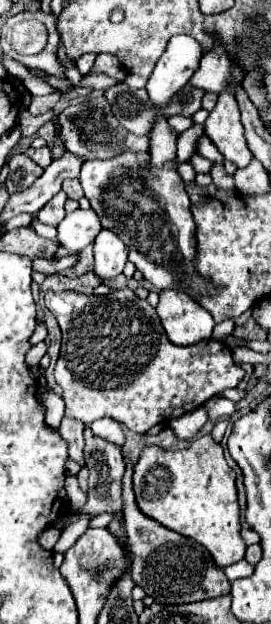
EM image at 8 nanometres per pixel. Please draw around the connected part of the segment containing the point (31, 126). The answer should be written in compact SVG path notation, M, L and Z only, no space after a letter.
M28 110L19 113L19 126L22 136L32 138L37 131L53 118L53 110L43 115L33 116Z

